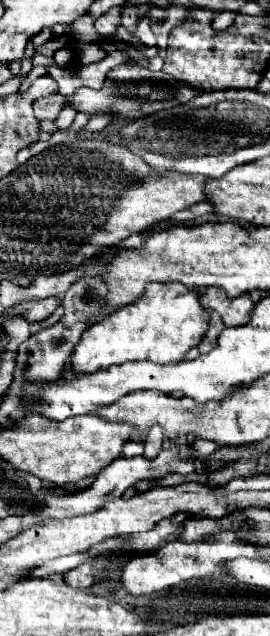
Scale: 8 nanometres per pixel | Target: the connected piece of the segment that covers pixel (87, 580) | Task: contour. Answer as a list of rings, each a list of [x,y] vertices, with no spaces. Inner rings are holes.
[[[73,568],[73,570],[69,570],[69,572],[65,572],[63,574],[63,580],[69,584],[69,586],[73,586],[73,588],[79,588],[79,590],[83,590],[83,588],[89,588],[91,584],[93,584],[93,574],[95,574],[95,570],[91,570],[91,568]]]

